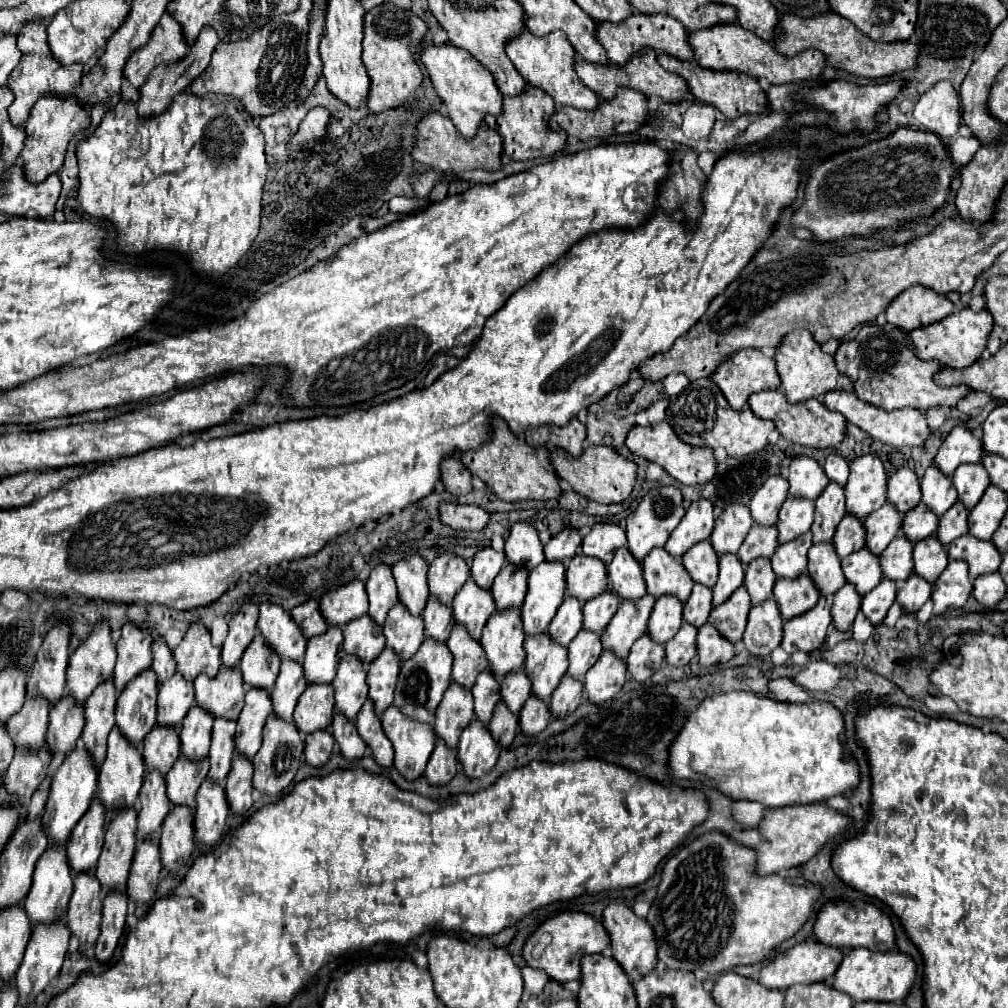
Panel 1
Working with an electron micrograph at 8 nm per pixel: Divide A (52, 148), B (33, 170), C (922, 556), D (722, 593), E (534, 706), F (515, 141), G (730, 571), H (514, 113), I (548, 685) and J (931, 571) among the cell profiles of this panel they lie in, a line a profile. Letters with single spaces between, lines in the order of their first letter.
A B
C J
D G
E
F H
I

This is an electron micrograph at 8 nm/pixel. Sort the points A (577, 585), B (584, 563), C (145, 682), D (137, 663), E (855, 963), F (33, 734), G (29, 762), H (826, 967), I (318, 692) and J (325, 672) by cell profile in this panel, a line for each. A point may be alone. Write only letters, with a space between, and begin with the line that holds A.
A B
C
D
E
F
G
H
I
J

